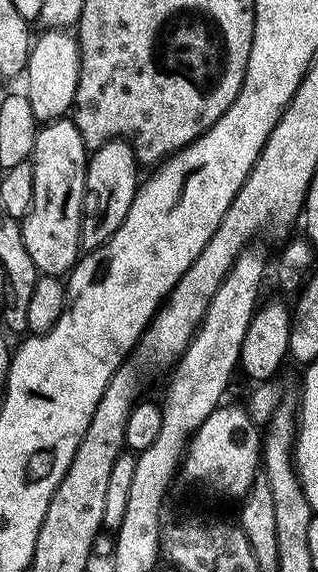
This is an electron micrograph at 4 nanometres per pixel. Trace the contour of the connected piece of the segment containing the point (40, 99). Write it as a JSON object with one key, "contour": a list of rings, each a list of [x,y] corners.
{"contour":[[[48,29],[41,34],[34,39],[30,57],[27,59],[25,95],[29,98],[36,121],[44,124],[62,119],[72,109],[79,81],[81,58],[78,39],[68,31]]]}

